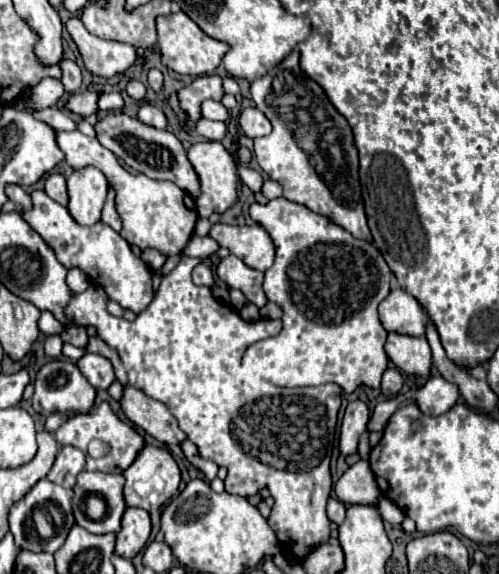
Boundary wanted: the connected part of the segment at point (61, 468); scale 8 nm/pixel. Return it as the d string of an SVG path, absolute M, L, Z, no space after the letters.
M62 447L60 455L56 457L56 463L52 465L52 469L48 473L48 479L66 489L72 489L76 485L78 473L84 471L84 467L86 467L86 457L80 449Z

